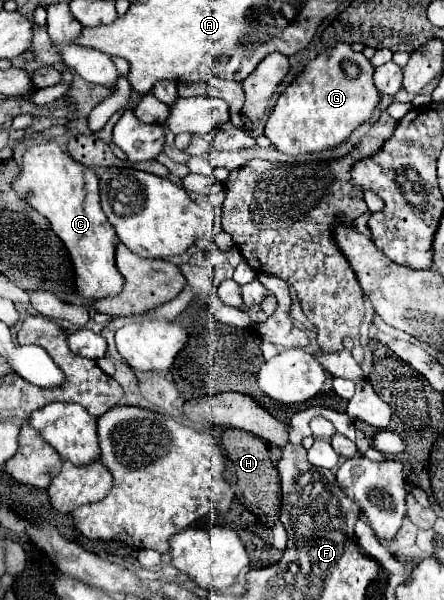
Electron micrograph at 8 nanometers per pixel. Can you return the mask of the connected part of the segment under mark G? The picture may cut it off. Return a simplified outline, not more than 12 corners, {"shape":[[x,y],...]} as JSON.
{"shape":[[348,43],[280,93],[266,137],[282,153],[344,143],[380,93]]}

